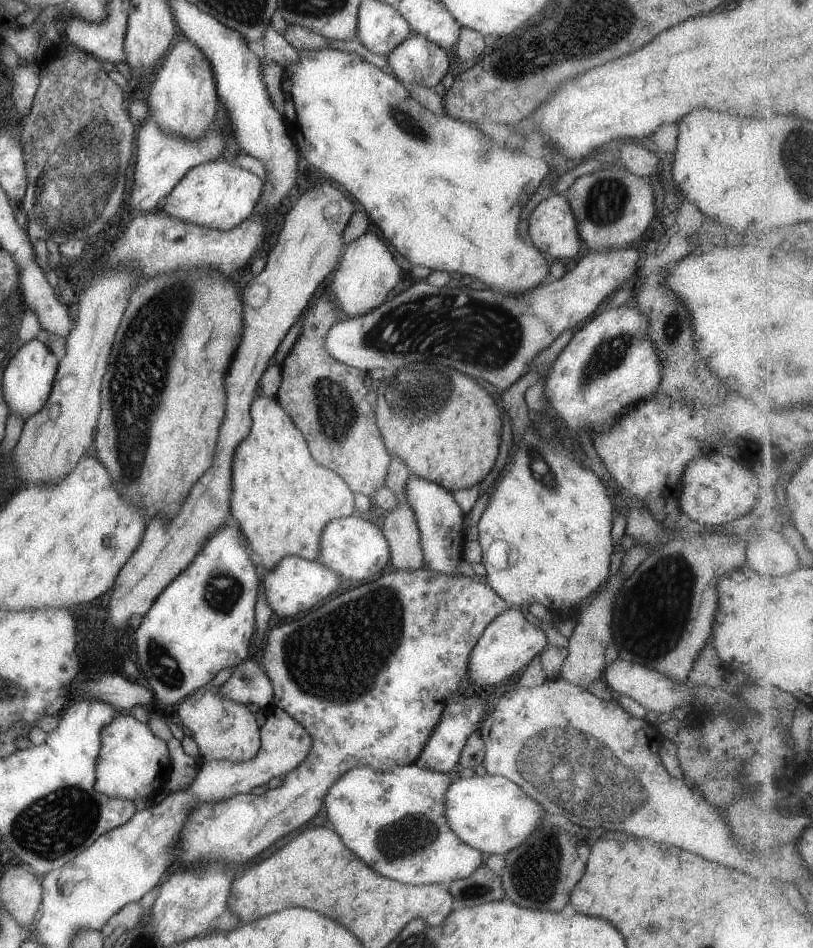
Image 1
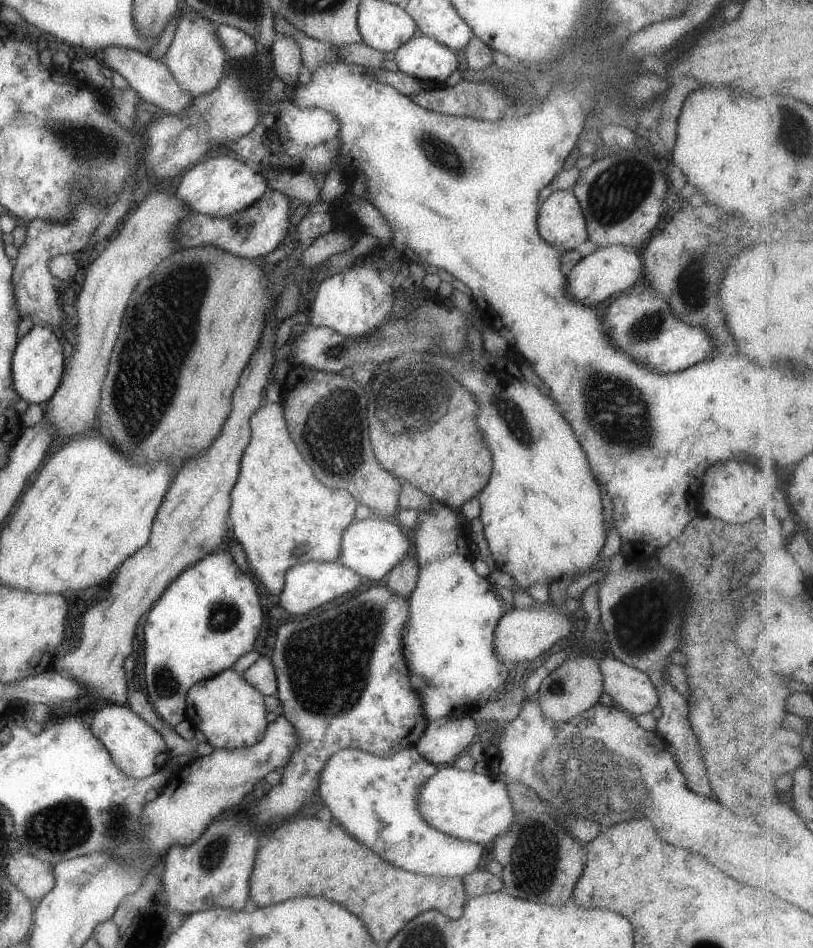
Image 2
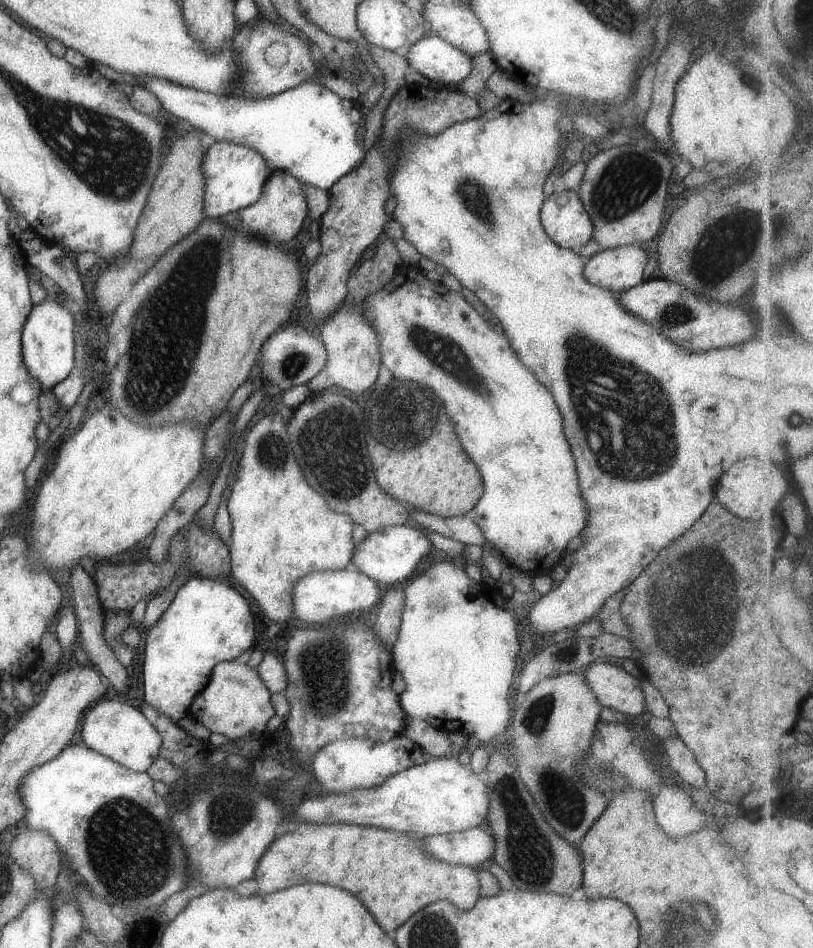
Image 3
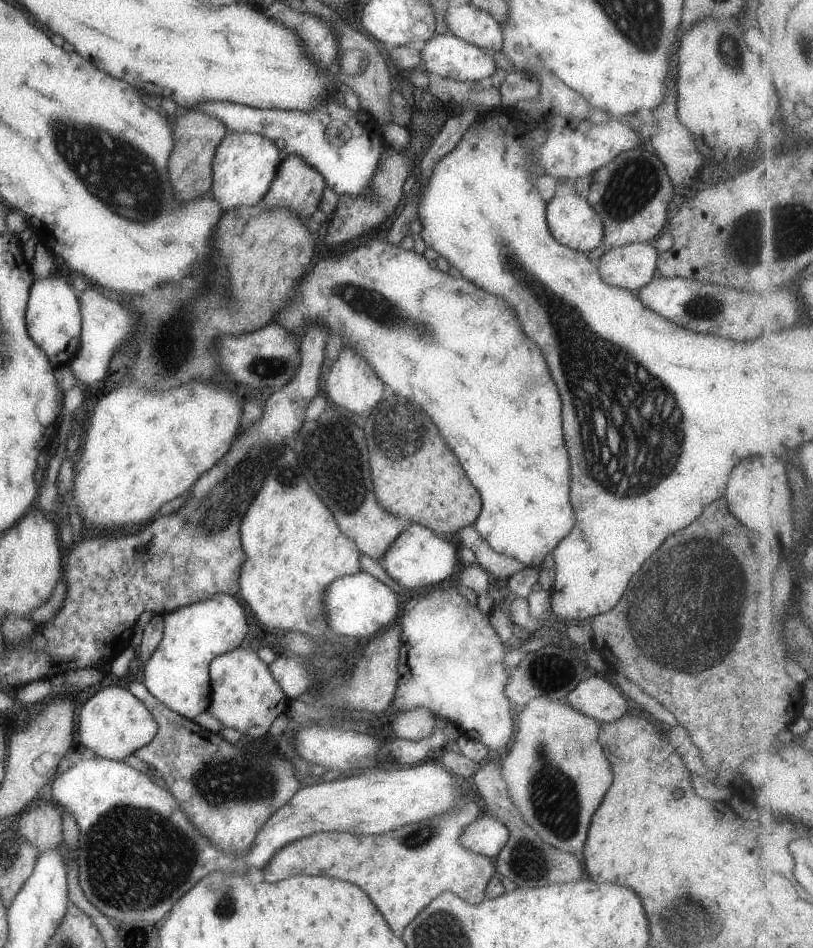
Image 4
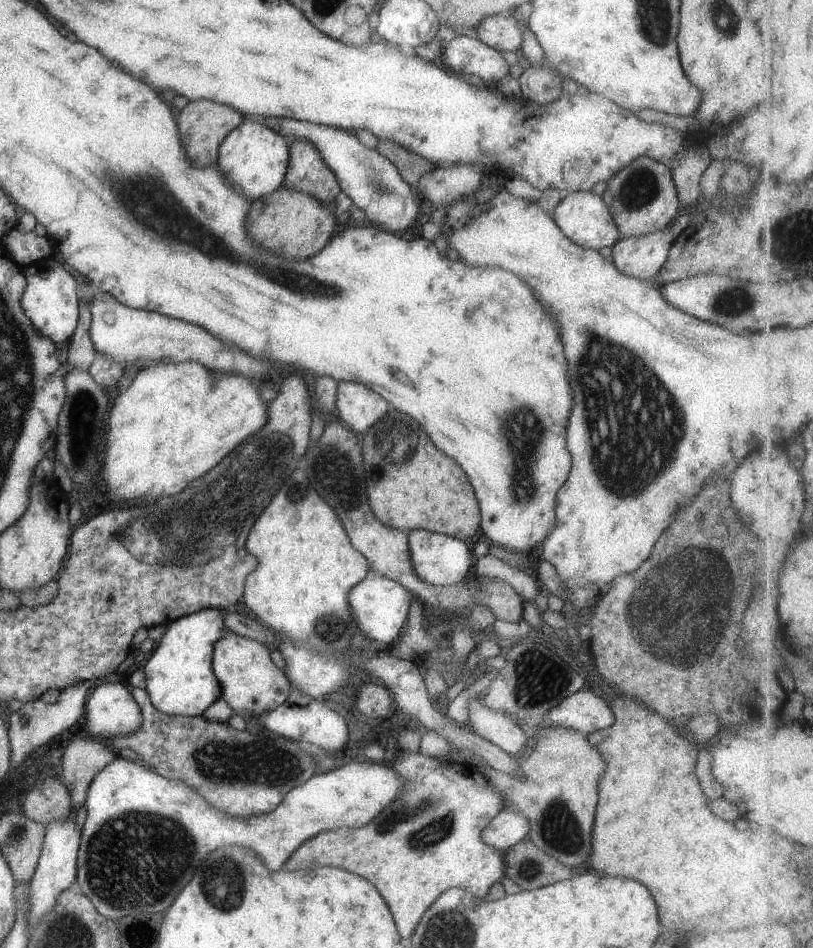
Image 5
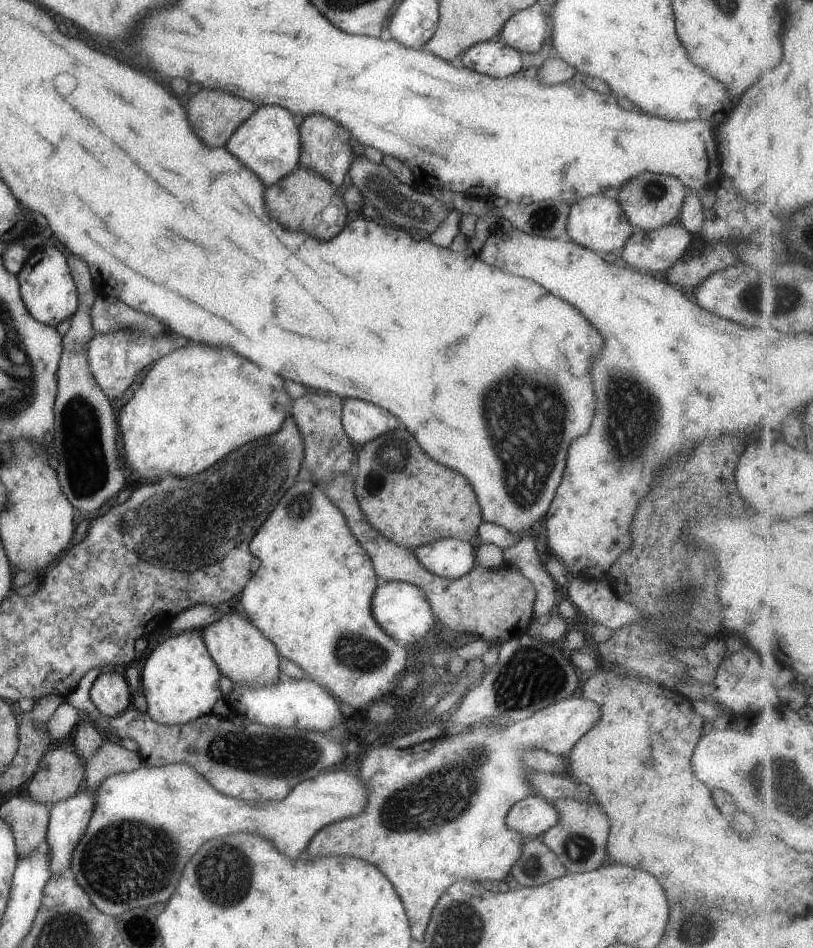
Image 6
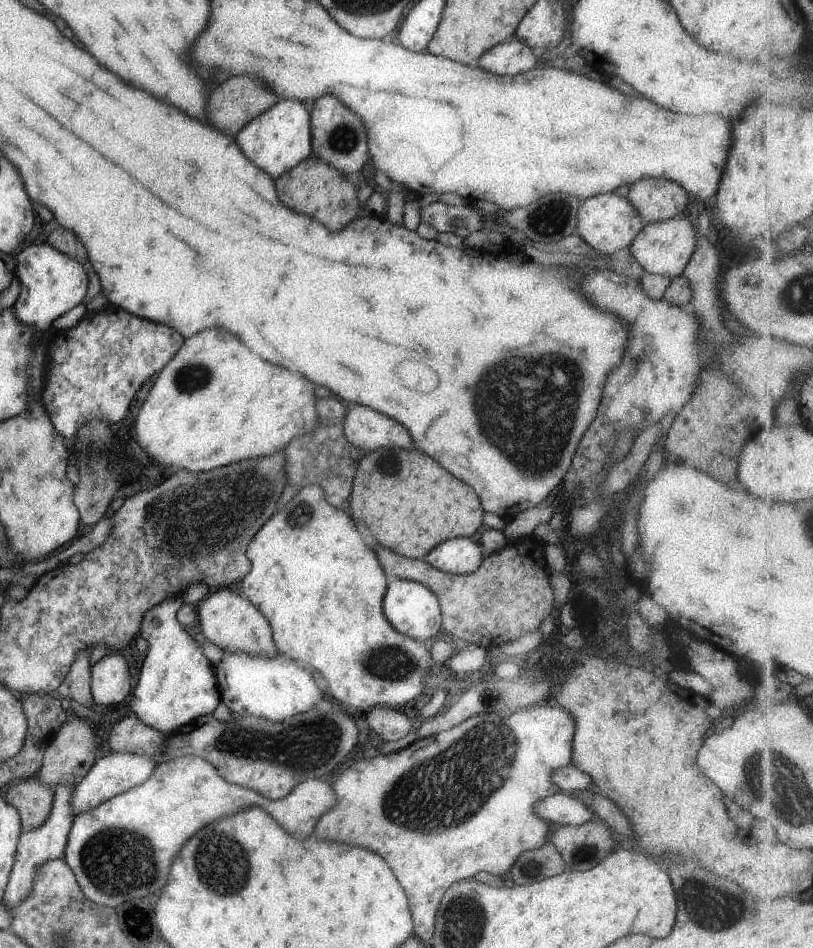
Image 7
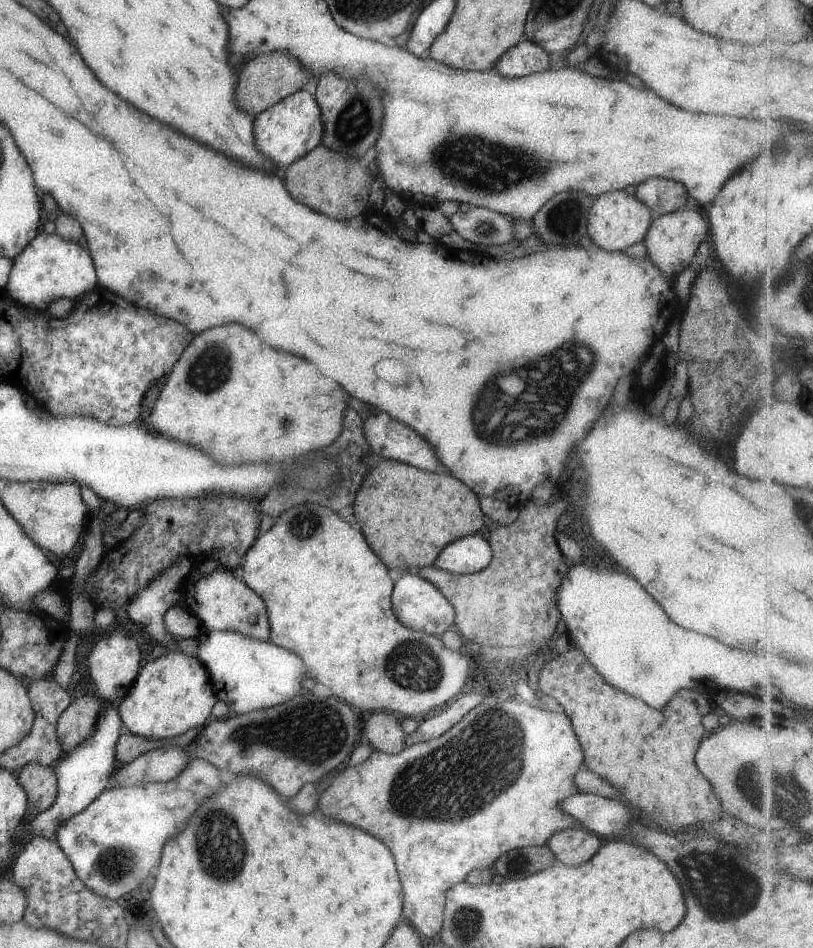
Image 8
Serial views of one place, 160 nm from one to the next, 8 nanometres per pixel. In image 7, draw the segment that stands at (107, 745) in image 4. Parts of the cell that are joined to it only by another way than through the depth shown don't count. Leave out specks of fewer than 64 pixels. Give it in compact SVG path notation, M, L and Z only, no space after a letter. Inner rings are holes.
M107 651L106 655L90 668L90 693L95 704L118 706L129 698L129 670L123 655Z

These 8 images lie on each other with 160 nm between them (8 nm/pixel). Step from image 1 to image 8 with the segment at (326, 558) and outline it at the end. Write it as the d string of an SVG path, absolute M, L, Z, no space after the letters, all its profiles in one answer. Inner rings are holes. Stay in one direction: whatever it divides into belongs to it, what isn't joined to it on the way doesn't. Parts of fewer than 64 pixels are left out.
M471 534L447 546L437 554L432 568L457 575L471 575L485 569L491 562L492 549L487 540Z

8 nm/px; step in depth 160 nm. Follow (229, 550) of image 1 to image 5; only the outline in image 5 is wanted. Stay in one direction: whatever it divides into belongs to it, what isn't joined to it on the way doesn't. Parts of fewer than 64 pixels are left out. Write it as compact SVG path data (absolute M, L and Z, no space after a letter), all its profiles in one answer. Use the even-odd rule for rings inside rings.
M201 609L188 615L172 620L161 631L155 633L155 646L145 665L145 690L149 695L151 704L162 713L168 715L181 715L184 717L201 717L208 705L220 698L221 689L218 680L212 671L212 648L226 629L224 628L224 614L226 610Z

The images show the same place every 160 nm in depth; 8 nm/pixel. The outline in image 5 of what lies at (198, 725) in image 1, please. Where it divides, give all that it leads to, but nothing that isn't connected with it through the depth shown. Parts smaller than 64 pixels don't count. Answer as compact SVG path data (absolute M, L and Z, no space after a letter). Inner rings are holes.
M231 631L217 640L212 648L212 671L218 680L222 698L232 710L232 714L249 712L259 716L273 710L283 702L291 691L288 678L269 657L271 648L257 641L245 638Z

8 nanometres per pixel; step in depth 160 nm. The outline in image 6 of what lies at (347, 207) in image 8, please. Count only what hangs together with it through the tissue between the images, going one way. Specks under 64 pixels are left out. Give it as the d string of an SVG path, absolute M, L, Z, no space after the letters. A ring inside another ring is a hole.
M296 167L283 178L265 188L263 200L267 206L267 216L277 220L281 226L287 226L293 232L305 232L315 240L333 238L345 224L347 208L345 203L350 195L341 195L339 188L327 182L323 176L309 168ZM303 210L303 224L301 224Z

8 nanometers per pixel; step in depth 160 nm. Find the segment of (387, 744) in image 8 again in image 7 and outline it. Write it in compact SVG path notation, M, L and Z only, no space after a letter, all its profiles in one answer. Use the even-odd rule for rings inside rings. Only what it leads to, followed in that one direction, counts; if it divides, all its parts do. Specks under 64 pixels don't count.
M375 705L365 718L370 729L383 741L399 740L414 727L414 721L407 719L403 713L382 705Z

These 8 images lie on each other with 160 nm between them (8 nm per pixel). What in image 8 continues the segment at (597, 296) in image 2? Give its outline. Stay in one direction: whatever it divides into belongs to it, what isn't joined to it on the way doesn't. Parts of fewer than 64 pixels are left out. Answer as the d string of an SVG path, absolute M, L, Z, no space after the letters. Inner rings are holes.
M690 205L680 210L655 217L651 220L645 236L643 246L647 249L646 257L655 264L667 278L676 278L683 272L692 259L701 242L708 239L708 224L701 218L699 212Z

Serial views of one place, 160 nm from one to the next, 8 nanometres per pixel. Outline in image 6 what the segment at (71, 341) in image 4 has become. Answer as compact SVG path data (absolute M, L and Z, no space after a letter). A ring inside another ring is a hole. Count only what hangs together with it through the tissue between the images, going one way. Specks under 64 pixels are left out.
M41 248L39 252L29 254L24 267L16 274L20 296L27 313L40 324L56 327L65 318L71 317L77 309L79 300L77 286L69 266L61 252L55 248Z

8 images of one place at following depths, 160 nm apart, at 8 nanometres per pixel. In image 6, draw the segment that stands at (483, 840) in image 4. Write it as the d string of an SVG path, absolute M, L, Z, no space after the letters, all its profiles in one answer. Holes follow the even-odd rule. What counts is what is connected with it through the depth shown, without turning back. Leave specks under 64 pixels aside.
M533 792L511 806L505 816L505 824L519 832L524 840L534 839L559 820L559 811L552 801Z

